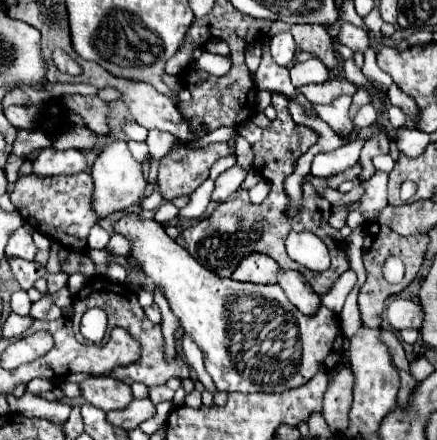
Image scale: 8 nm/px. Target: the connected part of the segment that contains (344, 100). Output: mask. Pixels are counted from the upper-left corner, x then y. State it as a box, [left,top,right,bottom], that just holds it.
[314,95,354,137]

